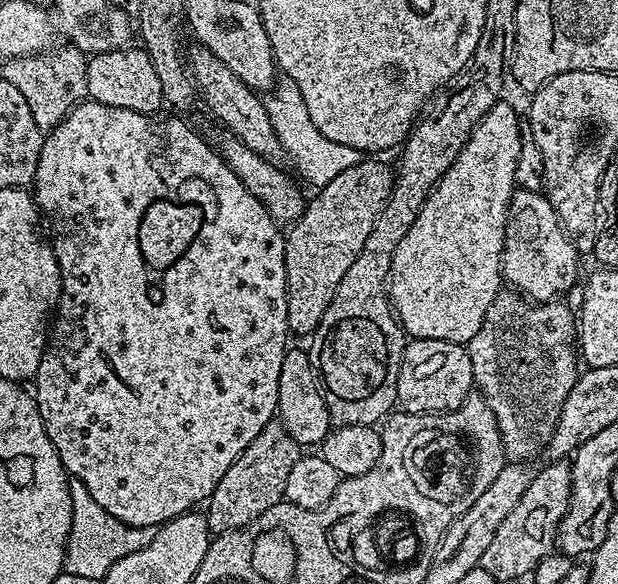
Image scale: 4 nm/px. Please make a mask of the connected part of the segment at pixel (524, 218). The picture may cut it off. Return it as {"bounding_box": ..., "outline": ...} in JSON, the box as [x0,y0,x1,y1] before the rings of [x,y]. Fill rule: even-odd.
{"bounding_box":[502,189,581,304],"outline":[[[516,189],[511,195],[511,207],[507,210],[502,281],[536,304],[553,302],[574,284],[579,274],[579,261],[581,255],[563,231],[546,194]]]}

